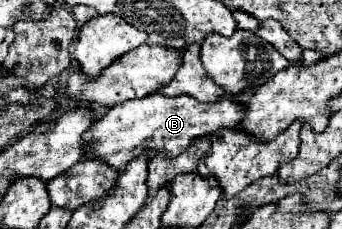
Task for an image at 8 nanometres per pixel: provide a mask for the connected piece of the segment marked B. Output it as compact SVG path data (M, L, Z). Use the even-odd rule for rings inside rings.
M146 95L146 99L132 99L114 105L100 121L94 121L84 133L84 149L90 159L102 159L112 169L122 173L130 161L140 157L144 151L164 153L168 159L178 157L190 147L190 143L204 135L214 135L218 129L236 129L244 119L244 107L230 95L224 95L216 103L198 103L190 95L166 97Z

